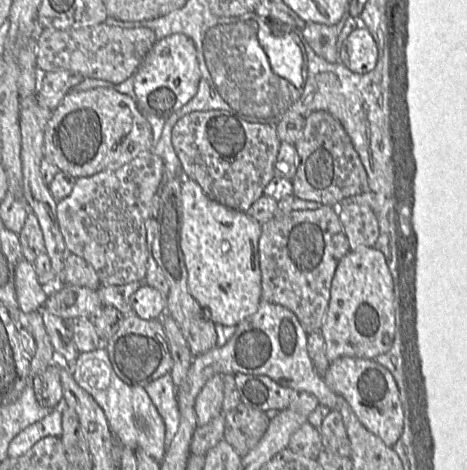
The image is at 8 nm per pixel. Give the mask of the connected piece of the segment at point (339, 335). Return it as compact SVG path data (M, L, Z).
M357 247L339 261L320 330L330 362L342 357L375 359L392 348L396 335L394 279L381 251Z

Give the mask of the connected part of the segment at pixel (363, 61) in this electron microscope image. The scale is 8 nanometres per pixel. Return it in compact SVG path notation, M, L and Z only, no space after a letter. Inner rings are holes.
M365 26L357 27L343 41L338 53L338 62L351 72L364 74L374 69L378 48Z

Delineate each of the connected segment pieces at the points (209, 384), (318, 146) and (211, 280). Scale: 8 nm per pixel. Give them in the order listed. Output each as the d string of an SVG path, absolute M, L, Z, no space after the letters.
M214 375L203 386L195 400L198 426L204 426L223 413L224 383L222 375Z
M314 111L304 118L303 134L294 144L299 165L291 179L293 196L337 207L345 198L369 192L366 170L342 124L326 111Z
M192 179L182 183L181 203L180 246L188 272L189 292L214 324L237 326L257 312L261 301L258 251L261 224L244 212L211 200Z

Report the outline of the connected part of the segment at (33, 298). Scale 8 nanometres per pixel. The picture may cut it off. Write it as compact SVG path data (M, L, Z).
M22 259L15 271L15 292L23 313L41 311L48 298L47 289L38 281L33 263Z

